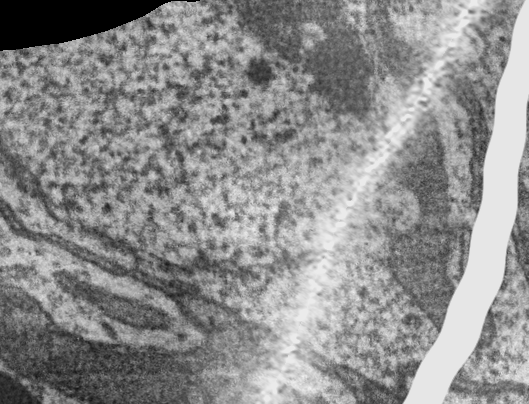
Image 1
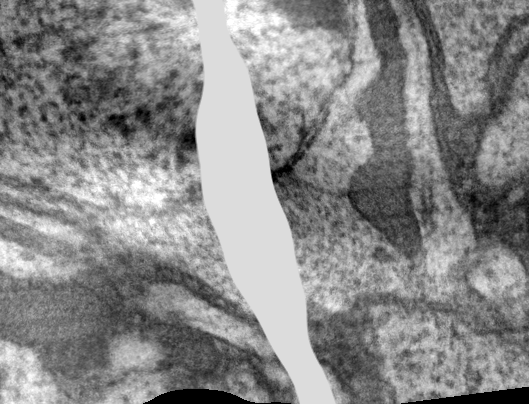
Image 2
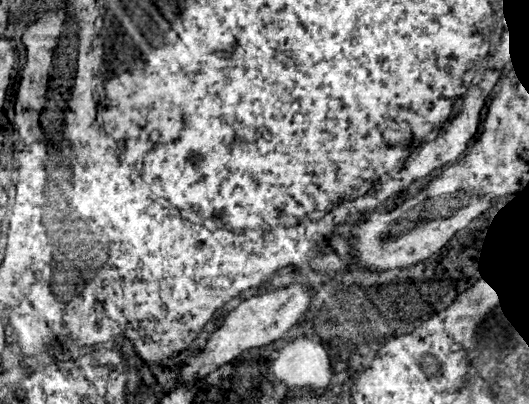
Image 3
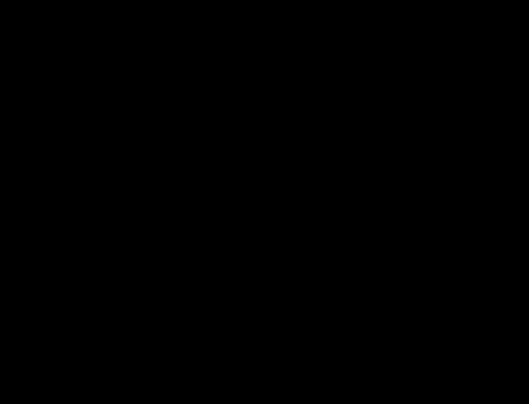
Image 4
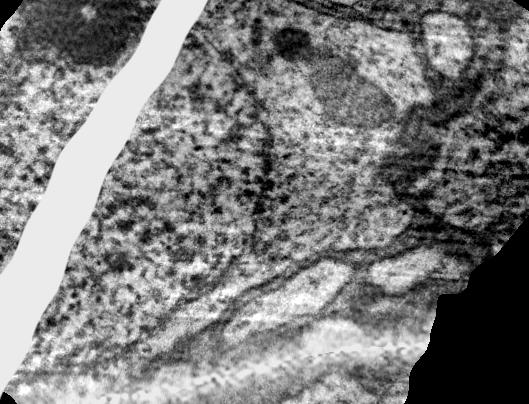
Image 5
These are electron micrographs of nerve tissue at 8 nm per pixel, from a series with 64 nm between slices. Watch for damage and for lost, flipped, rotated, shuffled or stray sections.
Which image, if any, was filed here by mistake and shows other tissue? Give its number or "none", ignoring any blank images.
none

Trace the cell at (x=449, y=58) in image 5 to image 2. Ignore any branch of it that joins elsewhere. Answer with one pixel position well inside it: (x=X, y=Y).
(x=500, y=275)

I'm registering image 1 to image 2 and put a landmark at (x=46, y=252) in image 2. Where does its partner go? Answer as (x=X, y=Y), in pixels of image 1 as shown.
(x=117, y=315)

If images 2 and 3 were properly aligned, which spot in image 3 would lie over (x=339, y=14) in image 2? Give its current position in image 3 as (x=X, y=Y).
(x=106, y=64)

